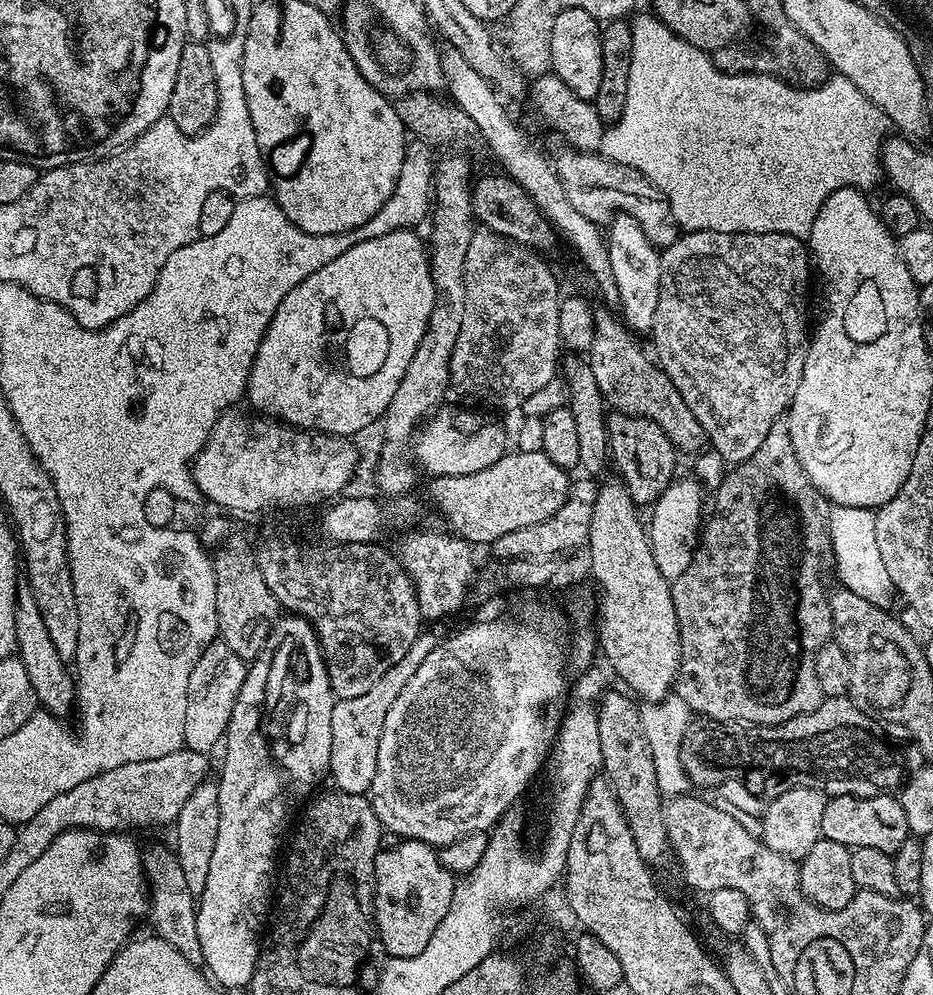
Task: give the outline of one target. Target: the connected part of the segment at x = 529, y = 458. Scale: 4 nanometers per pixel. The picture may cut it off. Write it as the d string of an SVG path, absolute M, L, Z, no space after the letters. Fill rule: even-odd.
M517 450L509 451L502 458L498 458L498 462L494 462L494 466L486 466L486 470L478 470L478 474L458 474L457 476L434 476L427 481L428 496L432 499L434 507L440 511L440 516L445 520L447 527L451 529L457 536L461 536L473 546L479 544L495 545L495 542L502 534L508 534L514 530L522 530L522 526L534 526L534 522L546 522L546 518L550 518L550 514L554 514L554 510L558 510L558 506L562 506L562 502L566 502L568 497L568 489L570 487L570 476L567 471L558 466L554 466L554 462L550 462L550 458L546 458L546 454L542 451L536 453L524 453Z

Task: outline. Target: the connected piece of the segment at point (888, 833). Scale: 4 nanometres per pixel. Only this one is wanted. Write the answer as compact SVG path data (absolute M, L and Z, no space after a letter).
M895 795L883 796L833 796L826 802L826 810L822 810L823 839L830 842L842 842L847 848L869 848L894 853L902 842L910 838L906 810L902 810L899 799Z

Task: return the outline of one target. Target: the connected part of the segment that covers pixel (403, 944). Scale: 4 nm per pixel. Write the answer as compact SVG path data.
M401 839L393 848L381 847L374 858L376 871L376 897L372 903L374 909L374 932L384 943L384 948L392 958L410 958L414 954L422 954L426 950L426 942L434 938L434 930L438 930L438 922L446 918L446 910L450 910L450 898L454 898L457 877L442 861L440 853L433 845L424 844L421 840Z

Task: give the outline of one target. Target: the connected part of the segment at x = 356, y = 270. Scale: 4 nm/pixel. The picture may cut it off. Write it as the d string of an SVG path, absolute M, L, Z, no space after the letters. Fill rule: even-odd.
M412 230L382 234L382 238L370 238L366 242L358 242L334 258L334 262L326 262L322 270L314 270L310 278L298 282L286 298L274 310L274 318L258 346L258 354L254 358L254 366L250 370L246 400L253 404L259 415L292 425L293 428L306 428L314 432L329 432L331 436L355 437L355 432L368 428L379 421L384 411L394 398L394 390L398 390L398 382L402 382L402 374L406 374L406 366L410 366L410 358L414 358L414 350L418 350L418 342L422 342L422 334L426 331L426 322L430 322L430 310L434 310L434 282L428 265L428 248L425 241L416 237Z

